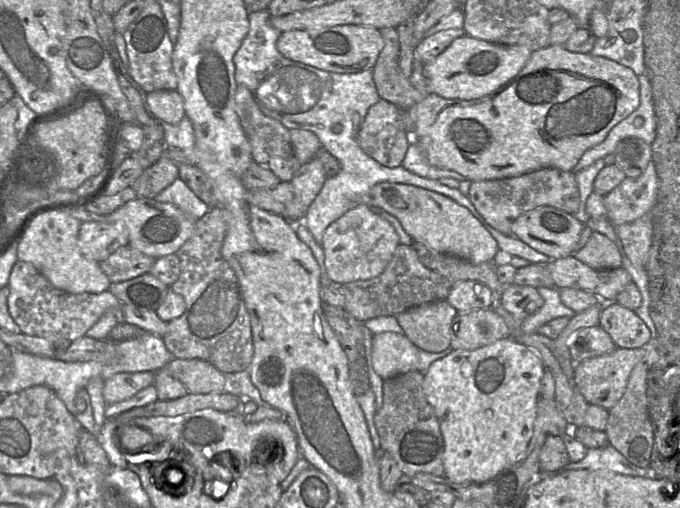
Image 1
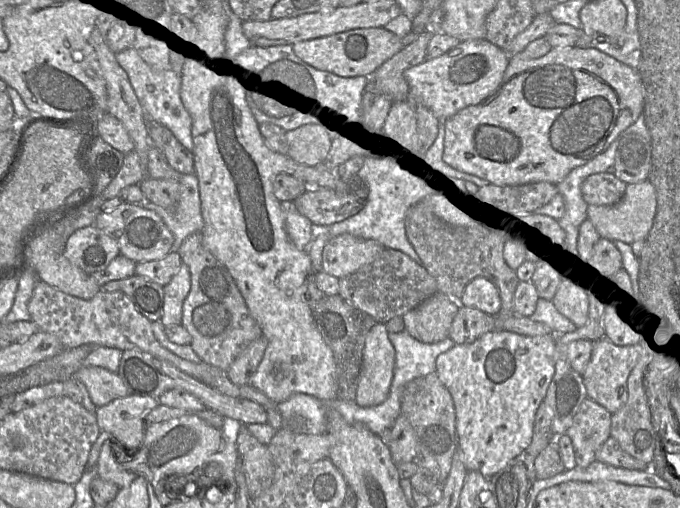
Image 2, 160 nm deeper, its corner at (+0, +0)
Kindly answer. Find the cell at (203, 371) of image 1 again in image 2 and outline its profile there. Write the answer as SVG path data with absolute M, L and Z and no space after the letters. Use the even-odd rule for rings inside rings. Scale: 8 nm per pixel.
M81 366L74 374L74 379L81 382L96 407L107 405L115 399L129 395L129 391L115 372L105 368Z

